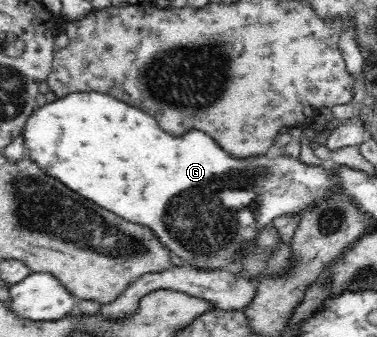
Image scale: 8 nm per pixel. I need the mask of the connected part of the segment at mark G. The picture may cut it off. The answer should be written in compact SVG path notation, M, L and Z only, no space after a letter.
M82 91L82 92L81 92L81 93L74 93L74 94L69 94L69 95L66 95L66 96L65 96L65 97L62 97L62 98L59 98L59 97L57 97L57 100L55 100L55 101L53 101L53 102L50 102L50 103L48 103L48 102L47 102L47 103L46 103L46 104L45 104L45 105L43 105L43 106L42 106L42 107L40 107L40 106L39 106L39 107L38 107L38 108L37 108L37 109L36 109L36 110L35 110L35 111L33 111L33 113L32 113L32 114L31 114L31 115L30 115L30 117L29 117L29 119L28 119L28 121L27 121L27 122L26 122L26 125L25 125L25 129L24 129L24 130L23 130L23 131L22 131L22 138L23 138L23 139L24 139L24 142L25 142L25 145L26 145L26 148L27 148L27 156L28 156L28 157L29 157L29 158L30 158L30 159L32 159L32 160L33 160L33 161L34 161L34 162L35 162L35 163L36 163L36 164L37 164L37 165L38 165L38 166L39 166L39 167L41 167L41 169L42 169L42 170L43 170L43 171L44 171L44 172L45 172L45 173L46 173L46 174L47 174L47 175L49 175L49 177L55 177L55 179L59 179L59 181L61 181L61 183L65 183L65 185L67 185L67 187L69 187L69 189L71 189L71 191L75 191L75 193L79 193L79 195L83 195L83 197L87 197L87 199L89 199L89 201L93 201L93 203L97 203L97 205L101 205L101 207L103 207L103 209L107 209L107 211L111 211L111 213L114 213L114 214L115 214L115 215L117 215L117 216L119 216L119 217L120 217L120 218L123 218L123 219L125 219L125 220L127 220L127 221L131 221L131 222L133 222L133 223L136 223L136 224L143 224L143 225L144 225L144 226L147 226L147 227L149 227L149 228L151 228L151 230L153 230L153 232L155 232L155 235L157 235L157 236L159 236L159 240L161 240L161 242L163 242L163 244L165 244L165 246L167 246L167 248L169 248L169 250L171 250L171 253L172 253L172 255L177 255L177 257L181 257L181 259L183 259L183 260L184 260L184 263L183 263L183 266L186 266L186 265L191 265L191 266L192 266L192 267L197 267L197 268L198 268L198 269L203 269L203 270L219 270L219 269L220 269L220 268L223 268L223 267L225 267L225 266L228 266L228 265L229 265L229 264L230 264L230 263L235 263L235 260L236 260L236 259L237 259L237 258L238 258L238 257L239 257L239 256L240 256L240 249L241 249L241 248L242 248L242 247L243 247L243 246L244 246L244 245L245 245L245 244L247 244L247 246L249 246L249 245L250 245L250 243L251 243L251 242L252 242L252 241L253 241L253 240L254 240L254 239L255 239L255 238L256 238L256 235L257 235L257 234L258 234L258 231L259 231L259 230L260 230L260 229L261 229L261 228L262 228L262 227L263 227L263 226L268 226L268 225L269 225L269 224L271 224L271 223L272 223L272 221L273 221L273 220L275 220L275 219L277 219L277 218L282 218L282 217L283 217L283 216L299 216L299 217L300 217L300 215L301 215L301 214L302 214L302 211L303 211L303 210L306 210L306 209L307 209L307 208L312 208L312 207L313 207L313 206L314 206L314 203L315 203L315 202L316 202L316 201L317 201L317 200L320 200L320 199L321 199L321 198L326 198L326 197L327 197L327 196L328 196L328 195L329 195L329 194L330 194L330 193L331 193L331 192L332 192L332 187L333 187L333 186L341 186L341 188L343 188L343 190L345 190L345 189L344 189L344 187L342 187L342 185L340 185L340 181L338 181L338 175L336 175L336 173L334 173L334 168L333 168L333 164L330 164L330 163L326 163L326 164L327 164L327 165L326 165L326 166L325 166L325 168L324 168L324 167L322 167L322 168L321 168L321 166L317 166L317 167L316 167L316 168L313 168L313 166L305 166L305 164L303 164L303 163L302 163L302 162L301 162L301 161L300 161L300 160L299 160L299 158L289 158L289 157L287 157L287 156L281 156L281 154L280 154L280 155L278 155L278 156L277 156L277 157L276 157L276 158L273 158L273 159L271 159L271 157L269 157L269 155L267 155L267 154L266 154L266 153L265 153L265 155L259 155L259 157L243 157L243 159L237 159L237 158L236 158L236 157L231 157L231 156L230 156L230 155L229 155L229 154L228 154L228 153L227 153L227 152L226 152L226 151L225 151L225 150L224 150L224 148L223 148L223 147L221 147L221 146L220 146L220 145L219 145L219 144L218 144L218 143L217 143L217 142L216 142L216 141L215 141L215 140L214 140L214 139L211 139L211 137L207 137L207 135L205 135L205 133L201 133L201 131L195 131L195 129L193 129L193 131L191 131L191 133L187 133L187 135L183 135L183 137L173 137L173 135L169 135L169 133L165 133L165 131L163 131L163 129L161 129L161 127L159 127L159 125L157 125L157 121L155 121L155 119L153 119L153 117L149 117L149 115L147 115L147 113L143 113L143 111L139 111L139 109L135 109L135 107L129 107L129 105L125 105L125 103L123 103L123 101L117 101L117 99L113 99L113 97L111 97L111 95L107 95L107 94L106 94L106 93L101 93L101 92L98 92L98 91L91 91L91 93L89 93L89 91Z

